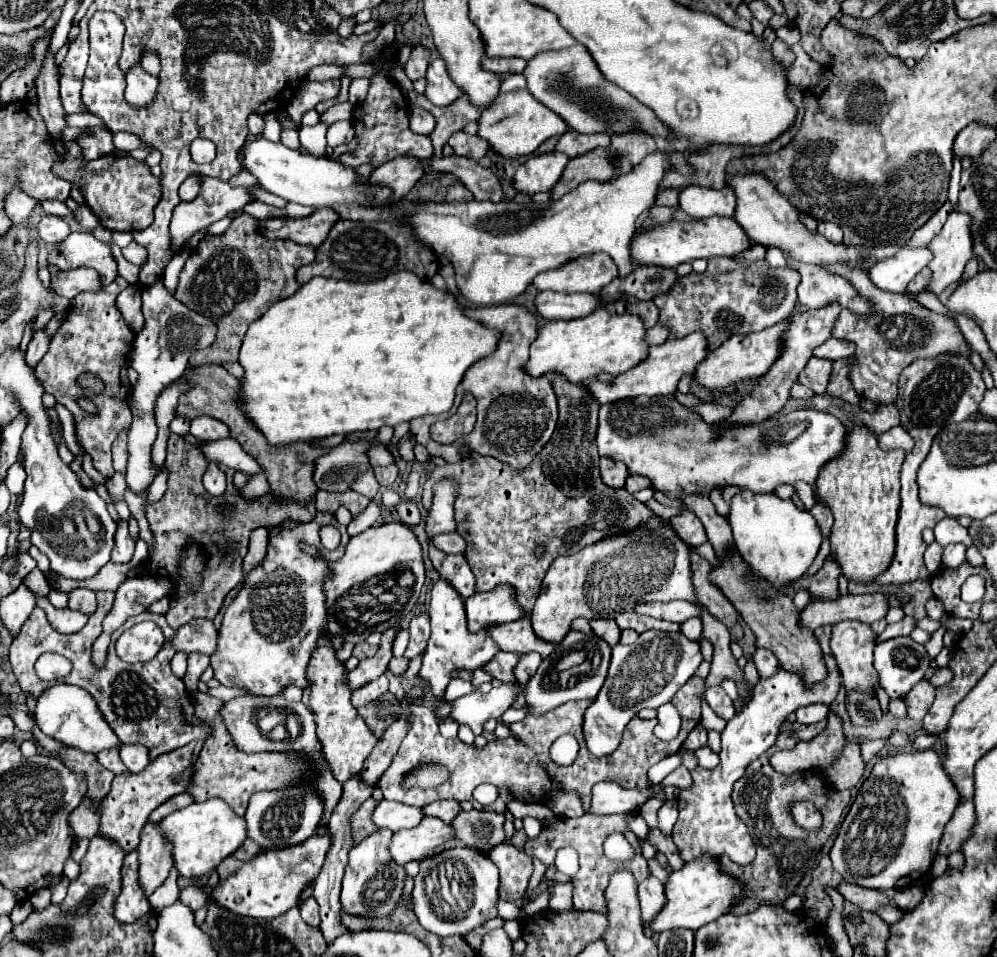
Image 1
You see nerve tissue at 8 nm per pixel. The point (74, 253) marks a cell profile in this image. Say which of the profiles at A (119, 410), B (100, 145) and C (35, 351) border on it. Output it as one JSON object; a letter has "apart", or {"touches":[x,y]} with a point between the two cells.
{"A":{"touches":[111,282]},"B":"apart","C":"apart"}

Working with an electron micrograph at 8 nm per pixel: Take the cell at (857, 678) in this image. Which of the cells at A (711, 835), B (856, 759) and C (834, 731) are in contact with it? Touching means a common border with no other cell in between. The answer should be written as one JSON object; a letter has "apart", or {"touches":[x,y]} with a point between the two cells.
{"A":{"touches":[836,663]},"B":"apart","C":"apart"}

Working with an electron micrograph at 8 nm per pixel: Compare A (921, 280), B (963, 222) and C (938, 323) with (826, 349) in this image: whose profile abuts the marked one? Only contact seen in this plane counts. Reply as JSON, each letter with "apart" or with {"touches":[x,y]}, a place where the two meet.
{"A":"apart","B":"apart","C":{"touches":[847,340]}}

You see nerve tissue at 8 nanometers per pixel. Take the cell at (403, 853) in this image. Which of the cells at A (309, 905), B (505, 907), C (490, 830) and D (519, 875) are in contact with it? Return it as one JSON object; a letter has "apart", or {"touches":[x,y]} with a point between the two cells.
{"A":"apart","B":"apart","C":{"touches":[452,829]},"D":"apart"}

